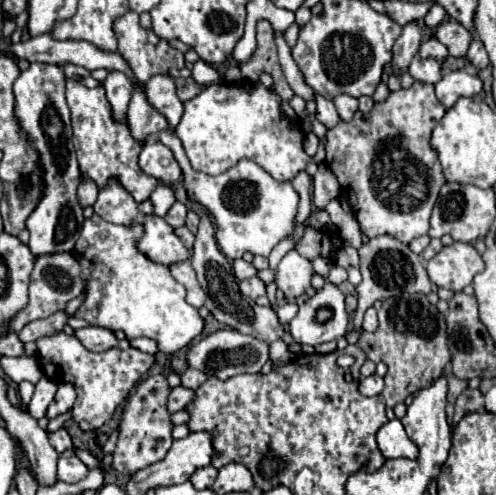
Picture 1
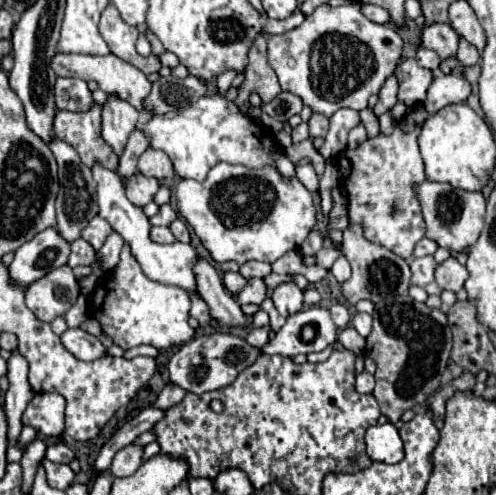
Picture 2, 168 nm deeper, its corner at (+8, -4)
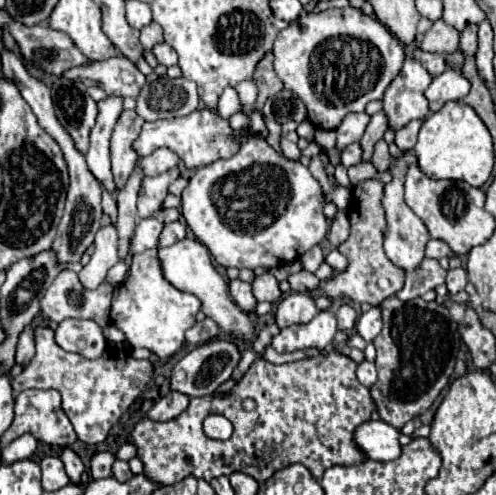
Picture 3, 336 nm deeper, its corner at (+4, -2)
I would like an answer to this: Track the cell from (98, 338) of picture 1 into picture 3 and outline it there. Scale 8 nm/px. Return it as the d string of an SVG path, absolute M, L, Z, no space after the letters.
M62 320L54 330L56 344L66 352L76 352L86 358L100 358L106 350L102 328L92 320Z

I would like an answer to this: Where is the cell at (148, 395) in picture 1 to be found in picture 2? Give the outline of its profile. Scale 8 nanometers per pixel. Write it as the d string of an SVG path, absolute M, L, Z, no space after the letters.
M138 444L124 446L120 452L116 452L110 472L114 476L132 476L144 462L142 454L144 454L144 446L138 446Z

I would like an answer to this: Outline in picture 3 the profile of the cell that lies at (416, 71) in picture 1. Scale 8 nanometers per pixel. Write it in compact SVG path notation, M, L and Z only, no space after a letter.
M406 60L400 74L390 82L384 92L384 114L388 128L394 132L404 128L412 120L424 120L430 114L424 90L432 82L432 76L418 60Z

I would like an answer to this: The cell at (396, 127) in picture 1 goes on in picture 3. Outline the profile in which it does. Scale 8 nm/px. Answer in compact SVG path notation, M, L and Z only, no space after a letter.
M404 152L402 158L396 158L390 168L390 174L394 180L390 184L386 184L386 188L384 188L384 210L386 210L386 220L388 220L388 230L384 234L384 250L388 252L388 258L404 272L420 266L420 262L424 260L426 242L430 240L430 234L428 234L424 222L404 202L404 174L410 164L416 164L416 156L412 152Z

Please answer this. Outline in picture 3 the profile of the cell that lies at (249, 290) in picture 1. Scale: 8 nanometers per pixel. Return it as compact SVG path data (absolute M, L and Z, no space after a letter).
M268 272L262 276L256 276L256 280L252 282L252 290L254 290L254 296L258 302L276 302L282 298L278 280Z

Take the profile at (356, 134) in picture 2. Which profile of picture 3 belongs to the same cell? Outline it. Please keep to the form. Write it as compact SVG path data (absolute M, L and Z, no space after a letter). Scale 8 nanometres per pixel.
M350 144L350 146L346 146L346 148L340 152L340 162L342 162L342 166L350 168L350 166L354 166L354 164L360 164L360 156L362 156L360 146L358 146L358 144Z

